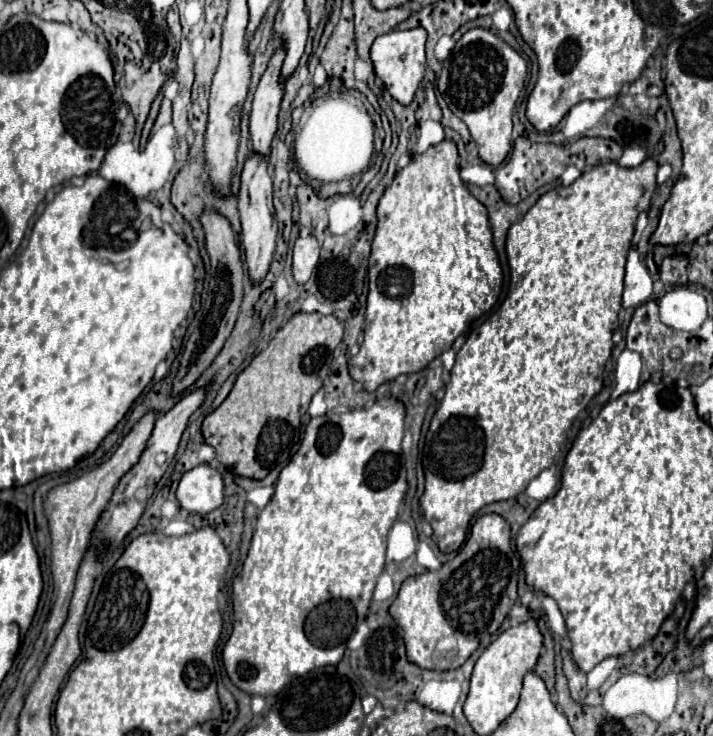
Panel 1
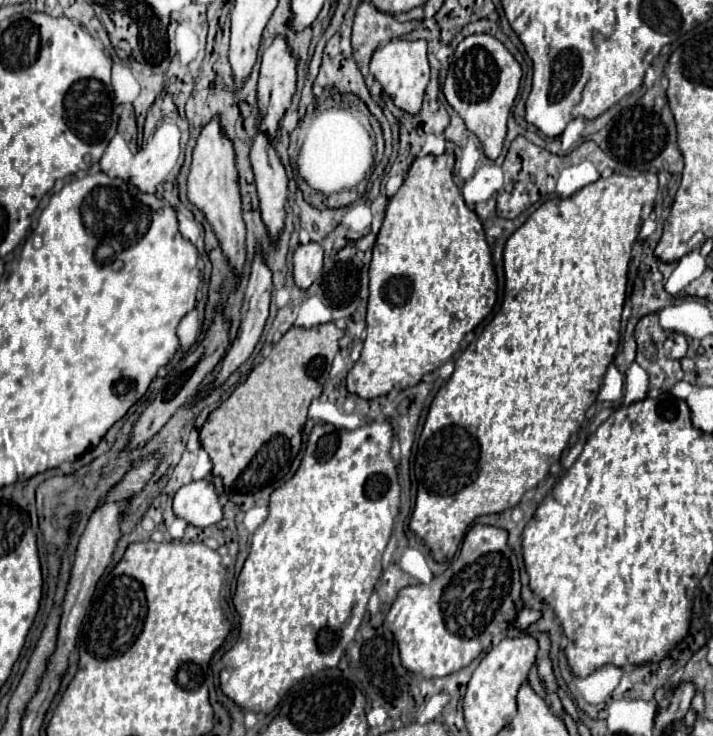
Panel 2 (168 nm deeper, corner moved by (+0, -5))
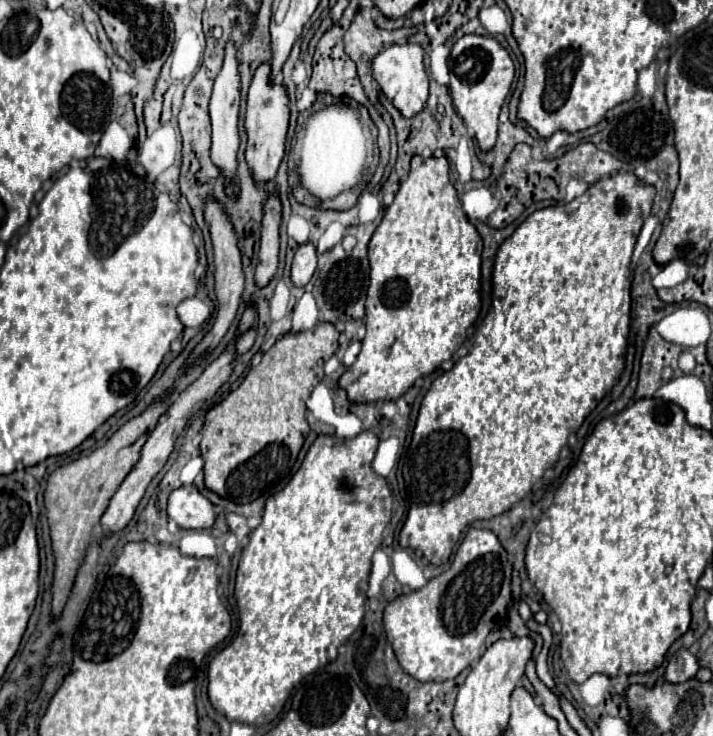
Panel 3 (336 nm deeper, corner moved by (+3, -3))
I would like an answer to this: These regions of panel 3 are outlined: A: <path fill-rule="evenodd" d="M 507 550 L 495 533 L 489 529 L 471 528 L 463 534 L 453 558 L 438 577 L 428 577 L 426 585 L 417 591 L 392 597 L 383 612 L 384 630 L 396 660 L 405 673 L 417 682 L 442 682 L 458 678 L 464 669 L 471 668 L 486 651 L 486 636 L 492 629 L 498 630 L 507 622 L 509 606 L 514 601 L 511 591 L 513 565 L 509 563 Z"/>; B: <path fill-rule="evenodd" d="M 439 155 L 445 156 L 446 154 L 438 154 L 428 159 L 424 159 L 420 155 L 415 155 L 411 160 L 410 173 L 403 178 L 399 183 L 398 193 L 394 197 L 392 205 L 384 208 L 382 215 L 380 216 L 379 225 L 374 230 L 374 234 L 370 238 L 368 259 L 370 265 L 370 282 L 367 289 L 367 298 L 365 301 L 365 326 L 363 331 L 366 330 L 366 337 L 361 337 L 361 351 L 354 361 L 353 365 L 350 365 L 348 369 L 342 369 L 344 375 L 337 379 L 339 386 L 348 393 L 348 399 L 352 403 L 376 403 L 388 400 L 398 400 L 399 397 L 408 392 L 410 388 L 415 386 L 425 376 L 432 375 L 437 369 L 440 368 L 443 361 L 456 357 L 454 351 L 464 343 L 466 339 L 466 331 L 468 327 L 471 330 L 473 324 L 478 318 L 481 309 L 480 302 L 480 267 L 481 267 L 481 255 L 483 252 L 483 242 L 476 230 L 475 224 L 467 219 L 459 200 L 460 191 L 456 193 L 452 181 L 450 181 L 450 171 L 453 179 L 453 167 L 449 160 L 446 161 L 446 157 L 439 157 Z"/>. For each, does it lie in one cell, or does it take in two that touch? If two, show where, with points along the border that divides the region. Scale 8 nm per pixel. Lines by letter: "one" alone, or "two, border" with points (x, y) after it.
A: one
B: one

